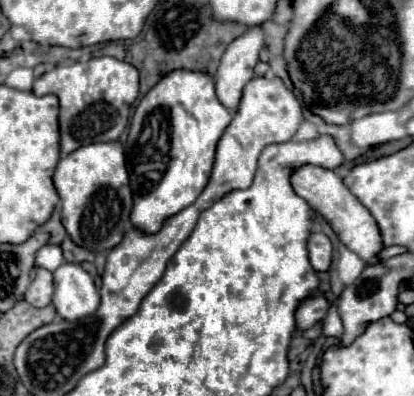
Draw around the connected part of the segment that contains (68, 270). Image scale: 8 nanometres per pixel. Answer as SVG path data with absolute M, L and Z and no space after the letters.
M63 263L55 273L53 305L67 321L77 321L97 311L99 291L93 277L79 263Z

